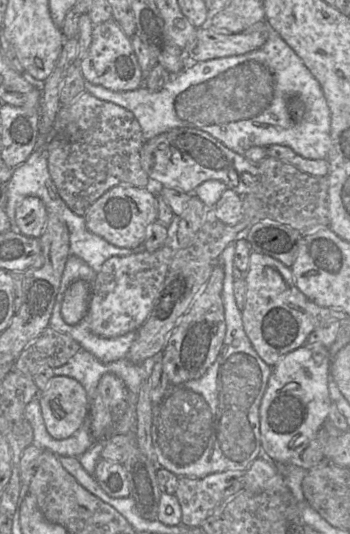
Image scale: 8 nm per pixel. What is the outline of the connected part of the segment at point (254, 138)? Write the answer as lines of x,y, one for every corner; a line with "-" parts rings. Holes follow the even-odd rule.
271,28
267,41
260,48
242,55
189,61
182,72
173,75
158,91
150,91
142,84
133,91
114,92
88,81
85,81
85,90
100,100
130,111
140,124
144,141
174,128
188,127
209,133
240,155
254,146
280,144
307,159
327,159
331,146
331,113
320,83
295,51
-
292,96
298,96
304,104
300,122
295,122
288,113
288,99

